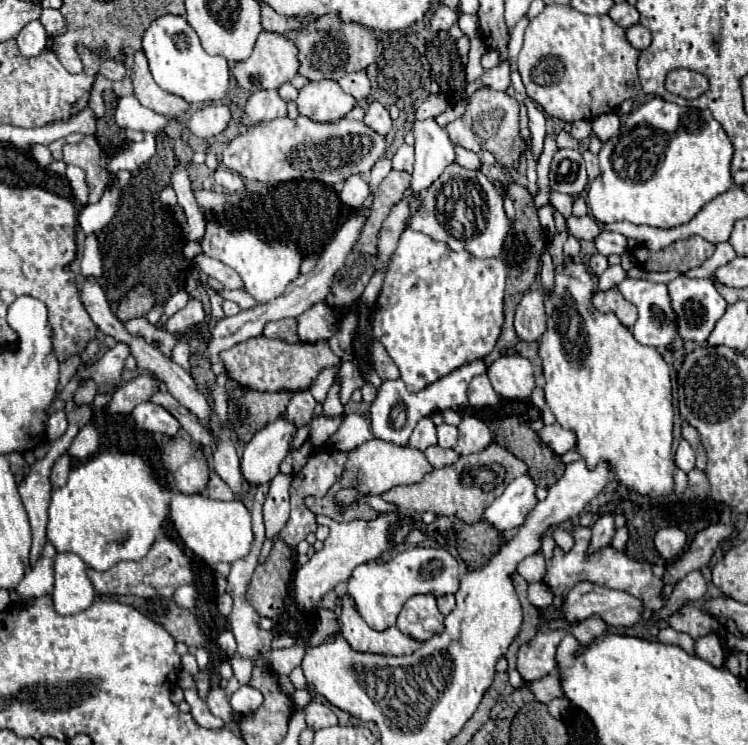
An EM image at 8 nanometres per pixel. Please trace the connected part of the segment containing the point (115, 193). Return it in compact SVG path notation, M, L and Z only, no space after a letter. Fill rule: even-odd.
M109 185L103 191L99 203L87 205L79 213L79 225L85 231L85 235L101 231L113 219L115 211L117 211L117 203L119 203L119 189L115 185Z

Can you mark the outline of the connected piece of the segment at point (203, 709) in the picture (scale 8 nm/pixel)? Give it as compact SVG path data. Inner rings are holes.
M187 689L185 691L185 701L191 705L191 715L195 717L195 721L207 729L221 729L225 723L211 715L211 711L207 709L207 703L199 697L199 693L195 689Z

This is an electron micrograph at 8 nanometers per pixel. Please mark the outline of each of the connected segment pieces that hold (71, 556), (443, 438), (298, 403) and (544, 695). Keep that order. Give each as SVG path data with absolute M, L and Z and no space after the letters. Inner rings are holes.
M57 553L53 569L55 611L61 615L71 615L87 609L95 599L95 589L85 573L85 563L75 553Z
M441 423L437 427L437 437L439 437L439 445L441 447L451 447L453 449L457 445L457 427Z
M305 389L305 391L297 391L293 393L289 405L287 405L287 417L291 417L291 421L295 421L295 425L305 425L307 421L311 421L313 409L315 409L315 399L313 395Z
M545 675L537 681L531 683L523 683L523 687L527 687L537 701L541 703L549 703L555 697L563 697L563 689L559 685L559 677L557 675Z

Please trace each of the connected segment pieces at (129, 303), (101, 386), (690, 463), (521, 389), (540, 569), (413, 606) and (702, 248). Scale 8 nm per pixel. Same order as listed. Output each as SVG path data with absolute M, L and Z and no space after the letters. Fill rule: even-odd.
M137 285L121 301L121 307L117 311L117 317L121 321L127 321L131 317L143 317L143 315L147 315L151 311L153 303L155 303L153 291L147 285Z
M117 343L111 351L107 351L103 357L99 357L97 361L89 363L87 367L83 367L79 371L81 381L83 379L93 379L97 383L99 393L101 391L115 391L121 371L123 371L123 363L129 357L129 345L127 343Z
M681 439L681 441L679 441L679 445L677 445L675 463L677 463L677 467L679 467L679 469L683 469L685 473L687 473L687 471L691 471L691 469L695 467L695 453L693 453L691 445L689 445L685 439Z
M505 355L487 367L493 389L505 399L527 399L535 387L531 361L521 355Z
M533 553L527 559L523 559L517 567L517 573L527 581L527 583L535 583L535 581L543 581L543 573L545 573L545 557L543 553Z
M433 595L409 597L397 617L397 627L403 633L407 633L419 641L429 639L435 633L441 633L443 615L439 613L439 609L435 605L435 597Z
M699 235L671 243L665 249L649 251L647 247L635 247L633 255L639 261L641 269L647 271L679 271L687 273L695 267L701 267L715 251L715 245L705 241Z

